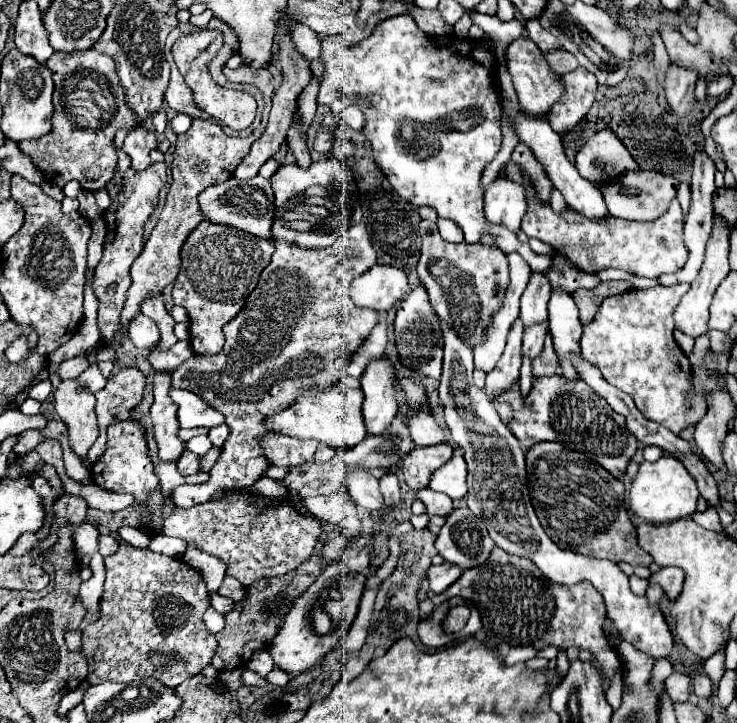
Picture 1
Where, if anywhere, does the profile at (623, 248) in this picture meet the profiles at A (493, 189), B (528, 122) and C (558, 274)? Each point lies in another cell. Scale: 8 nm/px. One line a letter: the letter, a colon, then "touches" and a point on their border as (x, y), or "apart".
A: touches (525, 195)
B: touches (585, 216)
C: touches (572, 264)

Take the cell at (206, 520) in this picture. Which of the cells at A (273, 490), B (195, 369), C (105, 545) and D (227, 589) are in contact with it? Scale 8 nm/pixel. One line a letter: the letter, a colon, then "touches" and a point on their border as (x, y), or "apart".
A: touches (264, 496)
B: touches (191, 506)
C: apart
D: touches (236, 580)

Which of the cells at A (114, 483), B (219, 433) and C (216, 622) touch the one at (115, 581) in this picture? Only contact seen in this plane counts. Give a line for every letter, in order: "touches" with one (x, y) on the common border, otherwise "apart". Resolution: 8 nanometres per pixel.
A: apart
B: apart
C: touches (204, 622)

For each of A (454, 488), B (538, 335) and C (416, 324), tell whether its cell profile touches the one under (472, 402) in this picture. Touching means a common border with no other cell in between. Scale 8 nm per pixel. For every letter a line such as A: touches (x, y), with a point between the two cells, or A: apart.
A: touches (466, 467)
B: apart
C: touches (443, 350)

